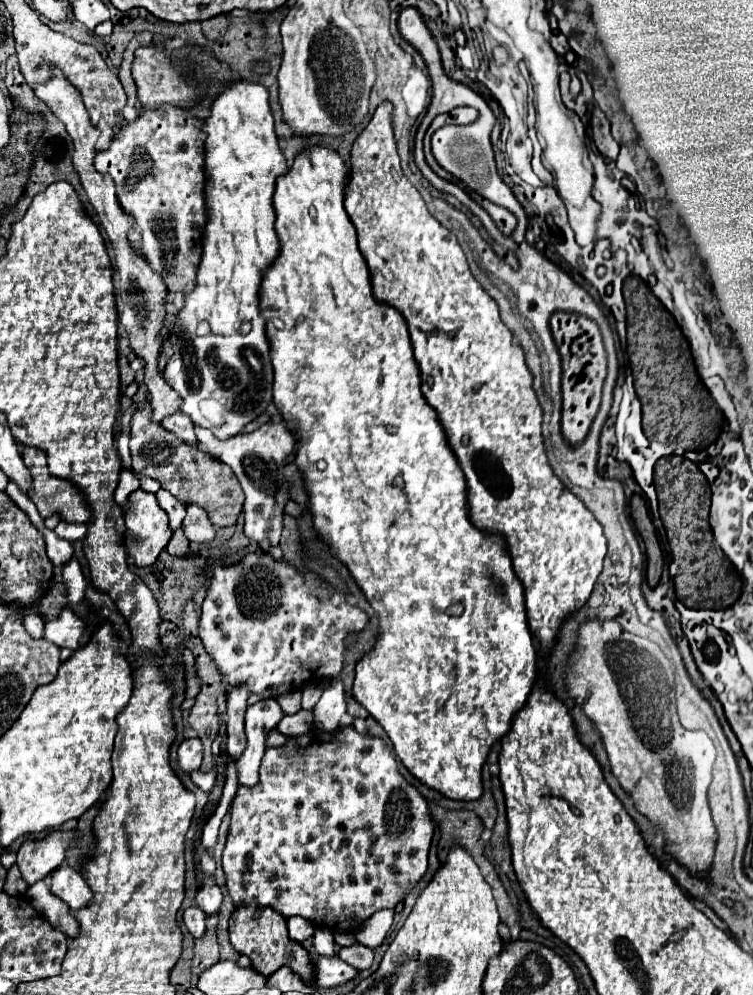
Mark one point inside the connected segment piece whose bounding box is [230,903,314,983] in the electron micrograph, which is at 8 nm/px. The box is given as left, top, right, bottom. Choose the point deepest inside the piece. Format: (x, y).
(265, 940)

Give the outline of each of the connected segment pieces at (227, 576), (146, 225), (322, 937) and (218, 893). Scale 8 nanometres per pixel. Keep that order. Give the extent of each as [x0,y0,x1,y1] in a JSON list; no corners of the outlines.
[[200,551,368,695],[94,103,206,293],[314,927,334,955],[196,877,222,915]]

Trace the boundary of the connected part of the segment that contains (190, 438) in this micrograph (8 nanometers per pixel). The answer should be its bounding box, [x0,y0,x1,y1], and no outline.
[162,413,198,445]

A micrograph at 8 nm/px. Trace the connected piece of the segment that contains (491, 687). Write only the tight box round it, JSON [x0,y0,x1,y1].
[260,147,538,801]

